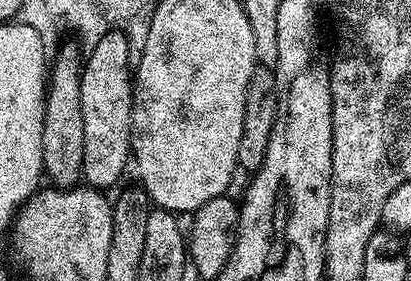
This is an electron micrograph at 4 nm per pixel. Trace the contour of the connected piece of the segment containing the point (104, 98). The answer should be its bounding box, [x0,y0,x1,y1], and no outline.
[81,28,135,191]

